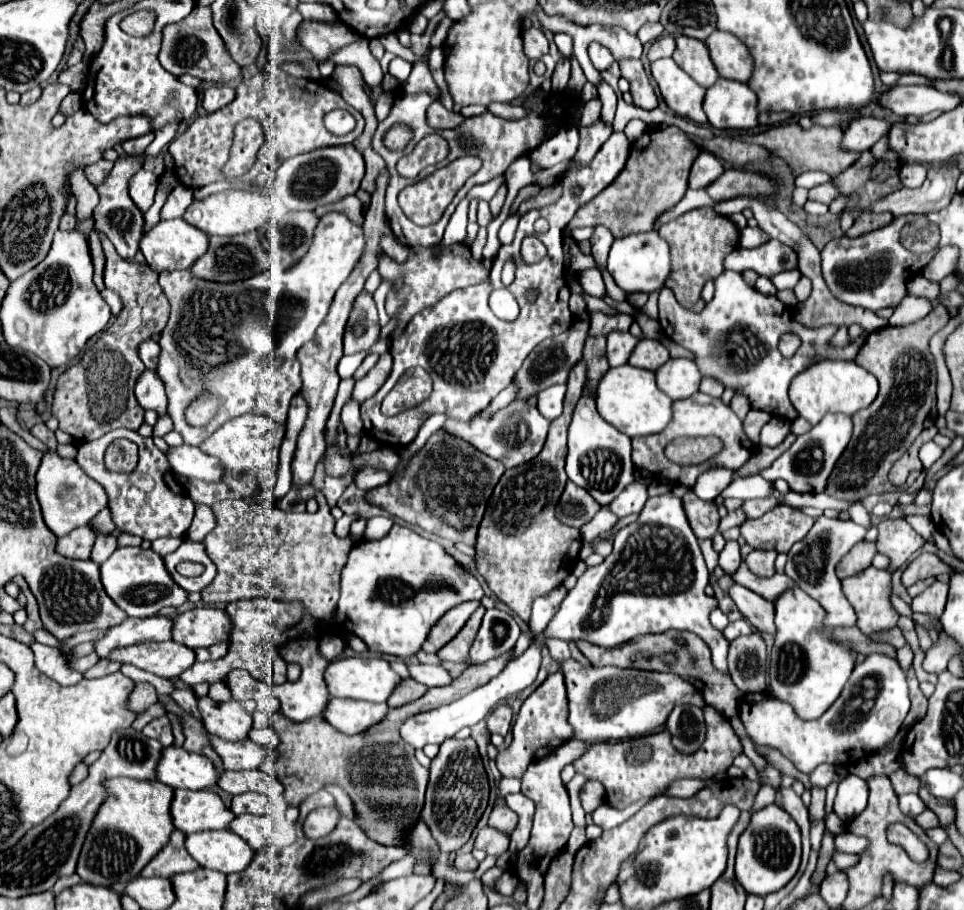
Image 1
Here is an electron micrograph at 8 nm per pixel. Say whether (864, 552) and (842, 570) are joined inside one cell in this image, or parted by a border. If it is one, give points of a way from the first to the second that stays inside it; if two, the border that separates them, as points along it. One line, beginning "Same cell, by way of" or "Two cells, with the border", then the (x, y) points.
Same cell, by way of (853, 563)

